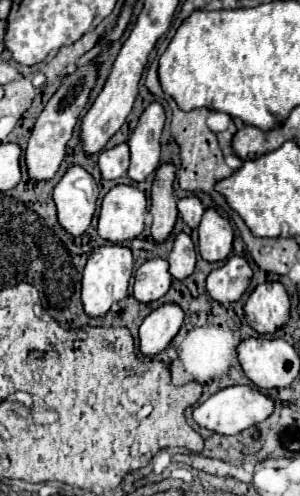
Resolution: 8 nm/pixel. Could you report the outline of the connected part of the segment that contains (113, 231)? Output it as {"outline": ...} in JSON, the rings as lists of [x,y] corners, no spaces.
{"outline":[[[118,184],[102,200],[98,214],[98,234],[110,242],[136,238],[144,230],[146,196],[136,186]]]}

